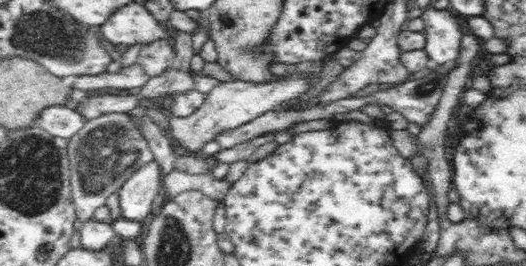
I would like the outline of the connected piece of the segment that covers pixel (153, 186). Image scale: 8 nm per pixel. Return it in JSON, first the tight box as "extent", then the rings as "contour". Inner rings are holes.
{"extent":[119,159,164,223],"contour":[[[155,159],[136,169],[123,182],[119,194],[119,219],[146,223],[153,201],[161,191],[164,173]]]}

